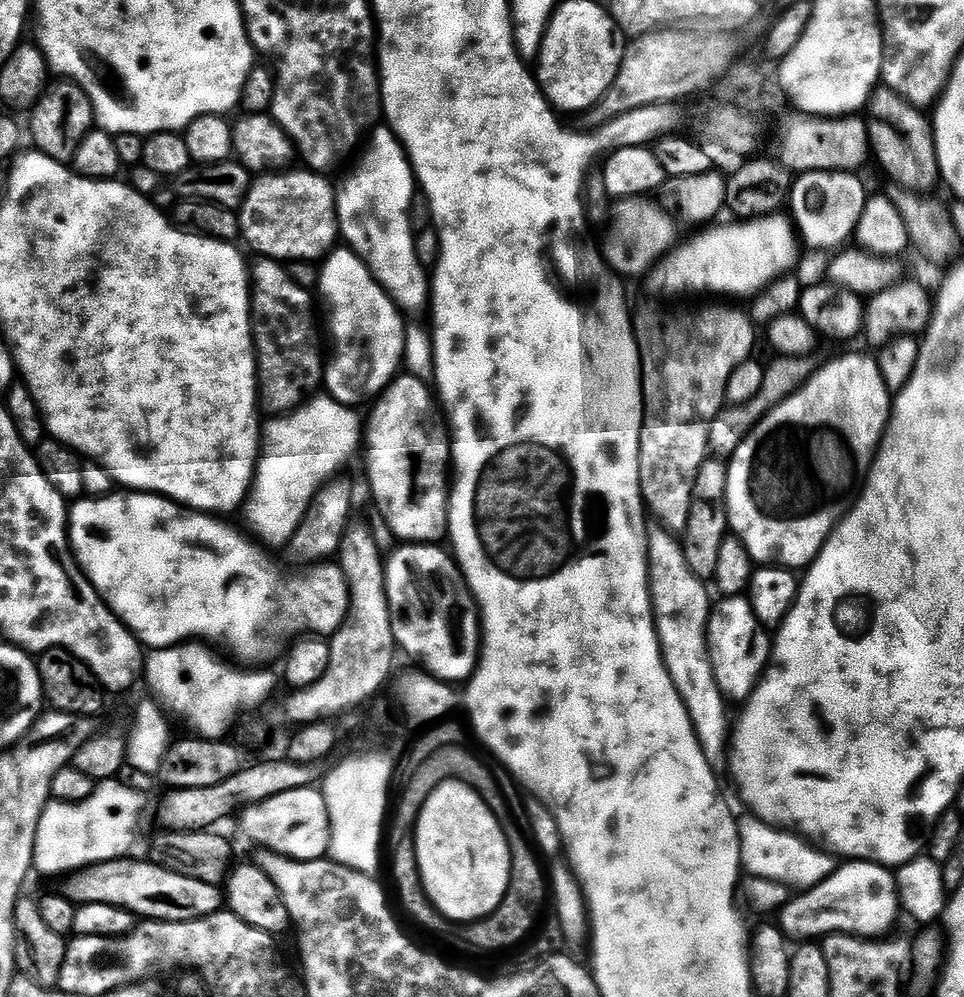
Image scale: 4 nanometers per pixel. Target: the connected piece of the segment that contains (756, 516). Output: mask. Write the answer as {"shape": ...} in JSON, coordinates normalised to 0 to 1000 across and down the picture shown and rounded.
{"shape":[[[871,357],[843,373],[823,397],[815,399],[766,447],[755,465],[755,529],[788,568],[834,572],[843,566],[863,531],[888,505],[913,442],[925,416],[926,394],[921,392],[913,366],[900,357]]]}

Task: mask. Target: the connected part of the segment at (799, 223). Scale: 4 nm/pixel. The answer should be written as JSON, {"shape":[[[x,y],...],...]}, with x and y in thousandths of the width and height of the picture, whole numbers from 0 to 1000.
{"shape":[[[836,173],[823,184],[820,217],[829,240],[835,246],[838,244],[842,249],[870,250],[887,238],[890,219],[894,219],[894,211],[902,196],[892,179],[882,173]]]}

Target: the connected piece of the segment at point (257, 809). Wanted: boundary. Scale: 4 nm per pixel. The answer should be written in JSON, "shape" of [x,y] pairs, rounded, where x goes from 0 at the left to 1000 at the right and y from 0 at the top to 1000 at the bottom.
{"shape":[[[331,789],[297,792],[297,796],[288,796],[276,804],[252,811],[251,818],[254,828],[261,834],[261,839],[270,846],[271,852],[286,855],[289,859],[299,859],[302,863],[334,863],[341,858],[344,849],[344,829],[338,812],[336,795]]]}

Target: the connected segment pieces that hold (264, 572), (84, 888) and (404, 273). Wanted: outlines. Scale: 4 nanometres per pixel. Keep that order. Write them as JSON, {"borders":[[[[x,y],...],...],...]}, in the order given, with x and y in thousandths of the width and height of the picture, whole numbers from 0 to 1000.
{"borders":[[[[134,492],[133,497],[105,497],[103,499],[83,499],[74,507],[71,516],[71,540],[75,544],[75,554],[79,558],[91,582],[100,589],[100,595],[107,600],[115,614],[136,632],[138,638],[145,643],[150,651],[178,650],[192,644],[218,644],[216,642],[232,642],[232,646],[250,662],[253,668],[278,668],[281,662],[289,663],[296,657],[304,640],[312,636],[323,636],[328,640],[340,640],[350,634],[361,618],[361,585],[355,576],[352,565],[328,564],[316,574],[303,574],[298,578],[286,567],[286,562],[265,541],[256,542],[245,530],[231,526],[231,521],[214,514],[196,512],[175,502],[173,497],[157,493]]],[[[154,861],[137,862],[112,863],[108,867],[94,867],[91,871],[83,871],[65,884],[67,887],[64,898],[80,909],[122,909],[136,915],[138,920],[148,921],[150,924],[197,925],[214,921],[233,910],[233,896],[225,888],[205,885],[205,881],[193,881],[193,877],[180,877],[180,873],[172,873]]],[[[394,126],[385,133],[384,144],[387,144],[387,148],[374,158],[369,164],[369,174],[358,183],[357,186],[352,186],[351,196],[349,199],[349,220],[353,223],[353,235],[356,244],[360,248],[364,249],[374,261],[378,262],[378,266],[386,273],[387,279],[398,288],[398,292],[406,297],[408,303],[411,304],[411,308],[423,313],[436,313],[445,308],[446,305],[446,277],[442,272],[441,266],[437,265],[436,261],[432,258],[432,237],[429,232],[427,233],[427,225],[429,225],[428,218],[425,216],[427,212],[427,200],[429,196],[429,174],[427,165],[423,163],[423,156],[419,152],[419,147],[411,139],[411,135],[407,133],[407,129],[401,126]]]]}

